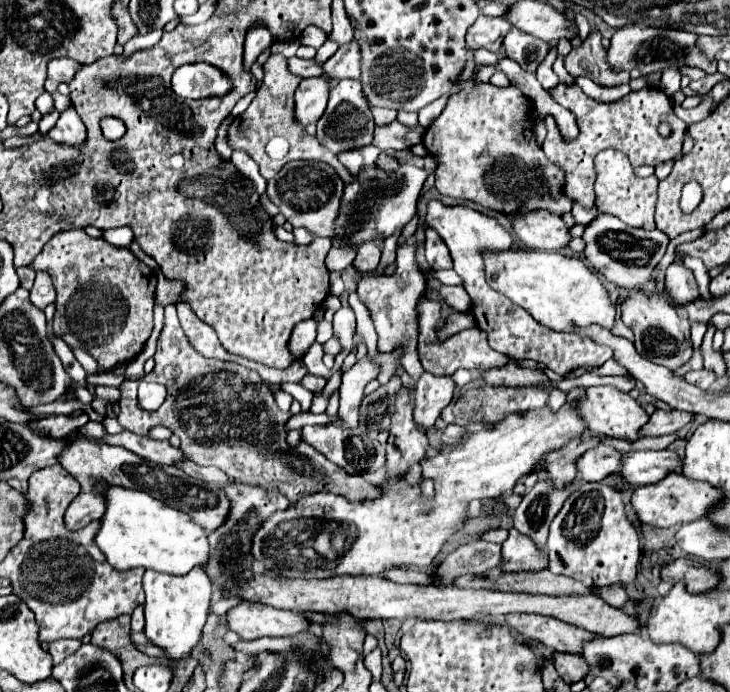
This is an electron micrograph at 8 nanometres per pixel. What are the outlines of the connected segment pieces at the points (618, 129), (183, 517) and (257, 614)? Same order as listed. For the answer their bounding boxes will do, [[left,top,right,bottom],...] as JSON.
[[542,82,684,208],[96,488,210,574],[228,602,310,640]]

